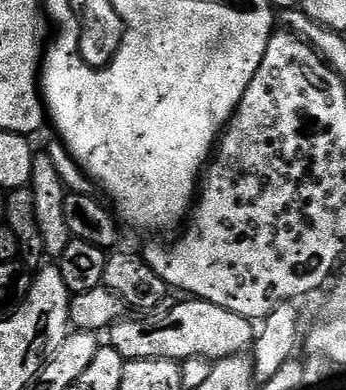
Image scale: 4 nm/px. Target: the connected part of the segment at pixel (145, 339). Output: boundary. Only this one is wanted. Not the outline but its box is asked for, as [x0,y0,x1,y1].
[107,299,255,363]

